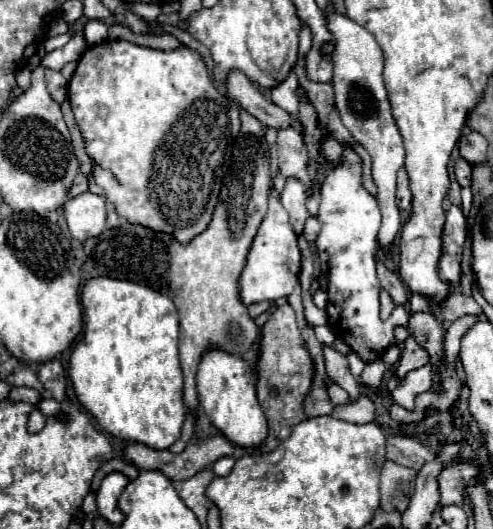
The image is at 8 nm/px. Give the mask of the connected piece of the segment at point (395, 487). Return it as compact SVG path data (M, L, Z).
M386 461L380 477L380 507L384 511L398 509L406 511L414 493L416 471L394 461Z

